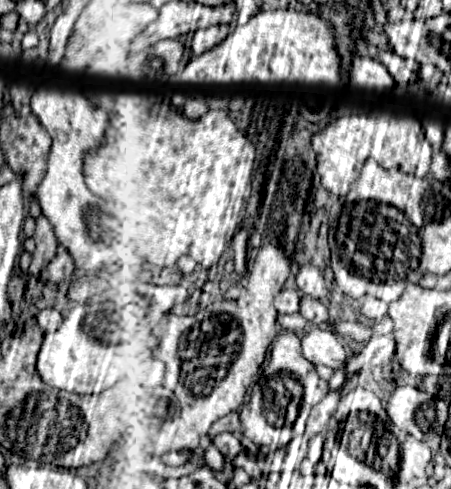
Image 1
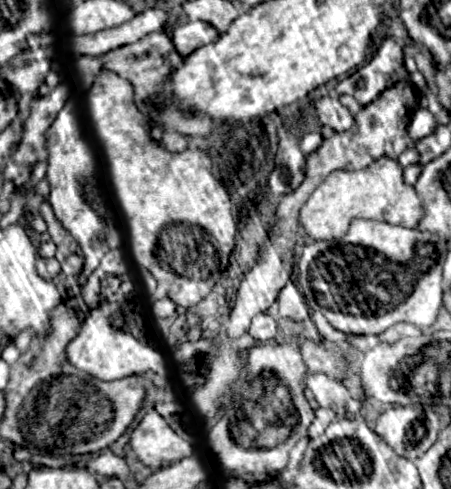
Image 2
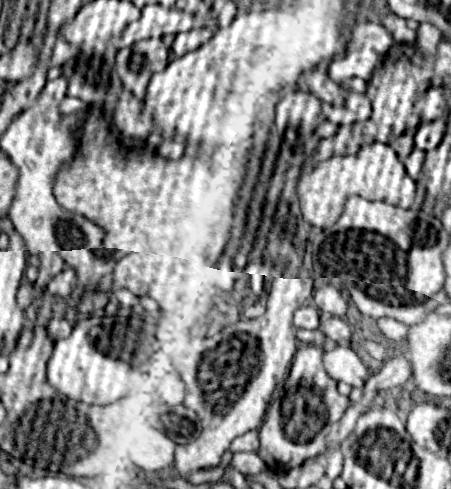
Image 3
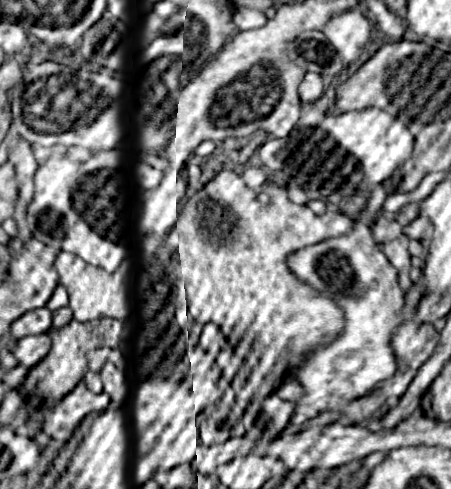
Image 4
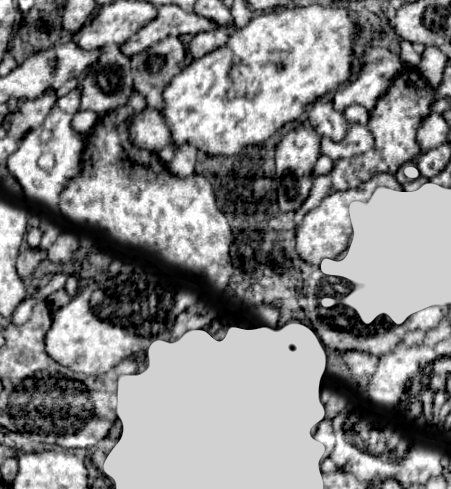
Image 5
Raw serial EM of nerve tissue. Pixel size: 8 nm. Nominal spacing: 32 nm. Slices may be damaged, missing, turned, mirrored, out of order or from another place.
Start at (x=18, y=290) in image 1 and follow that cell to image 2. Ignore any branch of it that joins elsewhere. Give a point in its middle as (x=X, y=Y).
(x=48, y=267)

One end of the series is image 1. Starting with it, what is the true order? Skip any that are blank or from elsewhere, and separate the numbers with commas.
1, 3, 5, 4, 2

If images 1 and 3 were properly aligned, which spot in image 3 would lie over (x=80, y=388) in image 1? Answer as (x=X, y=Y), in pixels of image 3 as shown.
(x=87, y=398)

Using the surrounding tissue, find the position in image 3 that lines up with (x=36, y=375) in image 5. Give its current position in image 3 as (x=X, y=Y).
(x=39, y=402)

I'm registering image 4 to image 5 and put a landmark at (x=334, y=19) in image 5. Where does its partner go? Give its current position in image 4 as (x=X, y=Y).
(x=96, y=477)

